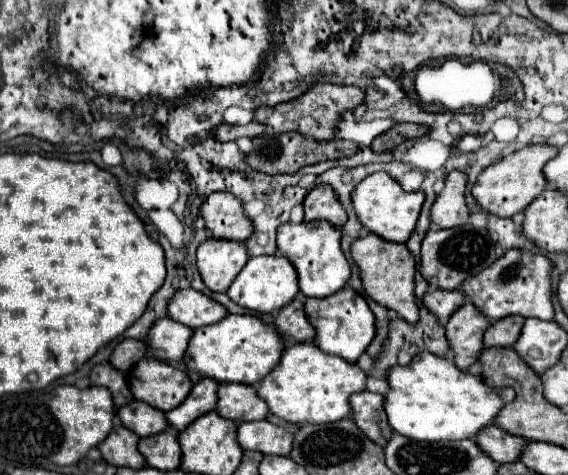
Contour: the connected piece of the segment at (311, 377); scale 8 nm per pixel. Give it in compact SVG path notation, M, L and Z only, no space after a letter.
M313 342L291 344L283 350L279 364L257 384L257 396L267 402L269 412L293 424L325 424L349 416L349 396L365 390L365 372L339 356L317 352Z

